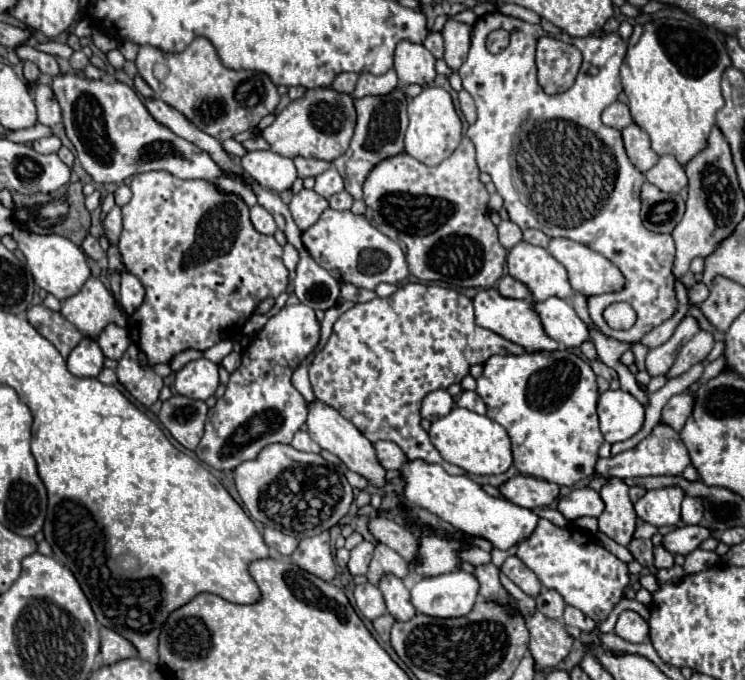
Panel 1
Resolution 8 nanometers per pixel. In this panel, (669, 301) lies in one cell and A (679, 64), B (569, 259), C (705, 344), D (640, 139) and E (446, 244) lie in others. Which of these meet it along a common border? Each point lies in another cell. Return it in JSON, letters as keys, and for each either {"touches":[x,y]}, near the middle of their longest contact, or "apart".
{"A":{"touches":[620,67]},"B":{"touches":[603,257]},"C":"apart","D":{"touches":[627,154]},"E":{"touches":[474,151]}}

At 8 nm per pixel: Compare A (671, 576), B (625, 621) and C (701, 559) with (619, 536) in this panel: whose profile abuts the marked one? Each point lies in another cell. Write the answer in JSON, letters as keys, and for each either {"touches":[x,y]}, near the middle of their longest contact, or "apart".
{"A":"apart","B":"apart","C":"apart"}

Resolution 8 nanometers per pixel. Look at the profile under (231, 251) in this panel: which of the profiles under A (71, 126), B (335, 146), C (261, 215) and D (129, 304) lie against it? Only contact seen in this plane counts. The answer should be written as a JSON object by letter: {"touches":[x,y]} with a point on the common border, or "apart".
{"A":{"touches":[171,175]},"B":"apart","C":{"touches":[254,227]},"D":{"touches":[141,285]}}

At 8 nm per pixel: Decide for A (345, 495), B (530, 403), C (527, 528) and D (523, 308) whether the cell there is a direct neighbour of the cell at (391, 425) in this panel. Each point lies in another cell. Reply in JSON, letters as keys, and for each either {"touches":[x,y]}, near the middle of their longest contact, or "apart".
{"A":"apart","B":{"touches":[503,354]},"C":{"touches":[439,465]},"D":{"touches":[494,331]}}

